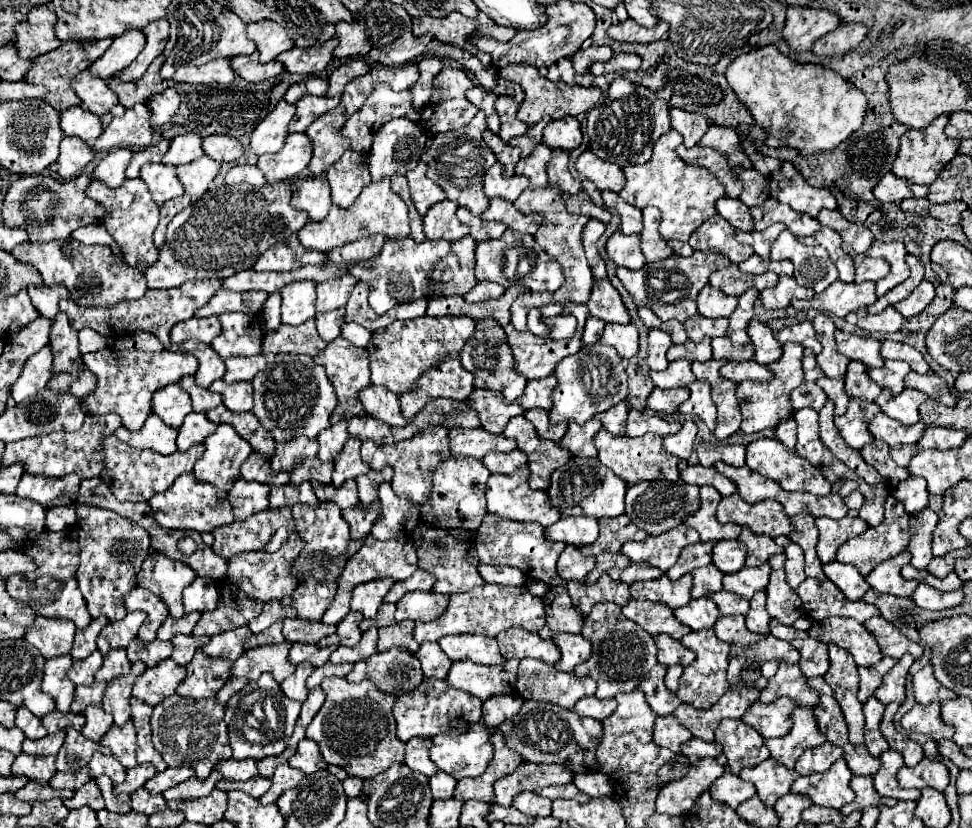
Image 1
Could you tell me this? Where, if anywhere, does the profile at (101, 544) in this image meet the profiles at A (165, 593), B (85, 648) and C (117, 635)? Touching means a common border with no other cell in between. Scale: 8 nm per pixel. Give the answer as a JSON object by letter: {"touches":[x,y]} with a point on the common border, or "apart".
{"A":{"touches":[141,567]},"B":{"touches":[100,616]},"C":{"touches":[119,619]}}

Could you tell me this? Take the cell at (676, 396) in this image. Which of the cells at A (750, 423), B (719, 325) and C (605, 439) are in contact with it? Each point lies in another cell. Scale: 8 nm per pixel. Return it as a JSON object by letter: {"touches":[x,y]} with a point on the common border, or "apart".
{"A":"apart","B":"apart","C":"apart"}

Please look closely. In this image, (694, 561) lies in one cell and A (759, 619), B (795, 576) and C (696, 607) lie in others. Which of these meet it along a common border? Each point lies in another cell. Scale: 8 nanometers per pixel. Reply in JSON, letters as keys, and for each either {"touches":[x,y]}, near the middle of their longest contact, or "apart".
{"A":"apart","B":"apart","C":"apart"}

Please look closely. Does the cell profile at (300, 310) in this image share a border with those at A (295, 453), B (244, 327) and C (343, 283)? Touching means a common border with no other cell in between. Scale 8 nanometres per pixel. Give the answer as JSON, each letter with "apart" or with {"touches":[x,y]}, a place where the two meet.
{"A":"apart","B":"apart","C":{"touches":[316,298]}}

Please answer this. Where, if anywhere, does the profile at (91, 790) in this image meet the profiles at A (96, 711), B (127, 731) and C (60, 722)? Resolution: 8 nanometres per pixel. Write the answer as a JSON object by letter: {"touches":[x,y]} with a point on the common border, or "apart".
{"A":"apart","B":"apart","C":"apart"}

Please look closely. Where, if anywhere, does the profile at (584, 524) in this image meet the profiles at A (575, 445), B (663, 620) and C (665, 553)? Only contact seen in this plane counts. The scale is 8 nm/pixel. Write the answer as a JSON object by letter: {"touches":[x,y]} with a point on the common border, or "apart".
{"A":"apart","B":"apart","C":"apart"}

